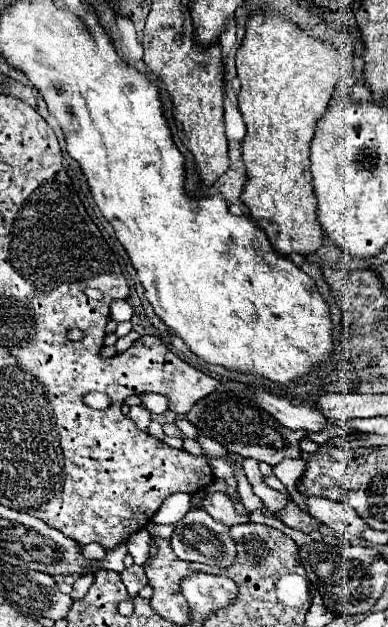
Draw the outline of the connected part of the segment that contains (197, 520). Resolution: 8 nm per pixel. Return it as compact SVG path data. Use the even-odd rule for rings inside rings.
M192 510L186 514L186 518L182 518L172 532L172 550L178 558L182 560L192 560L192 562L204 562L210 566L230 566L232 558L236 554L234 542L232 538L228 538L228 526L220 526L218 522L214 522L214 518L204 512L204 510Z

